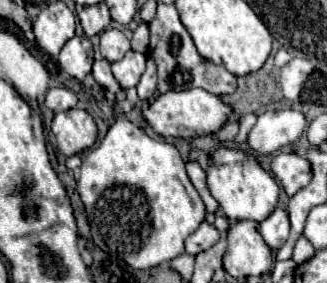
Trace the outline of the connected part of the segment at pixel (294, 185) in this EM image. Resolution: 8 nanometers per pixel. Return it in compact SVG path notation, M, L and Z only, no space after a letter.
M281 152L273 156L269 172L281 182L287 196L293 196L311 180L311 164L293 152Z

